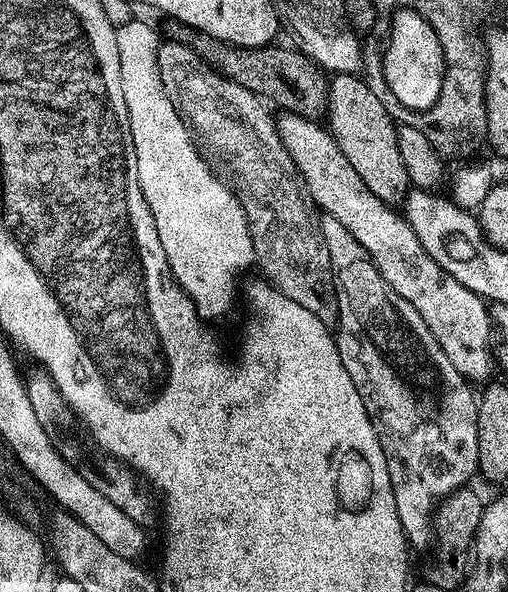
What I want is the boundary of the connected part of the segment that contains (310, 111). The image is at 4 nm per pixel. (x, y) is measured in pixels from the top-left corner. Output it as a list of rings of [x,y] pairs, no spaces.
[[[167,17],[165,37],[176,44],[184,44],[195,50],[202,61],[209,64],[216,73],[228,80],[240,84],[240,88],[248,88],[248,92],[257,94],[267,103],[275,102],[279,111],[299,114],[305,118],[322,120],[327,117],[330,104],[330,87],[327,75],[318,63],[302,53],[301,49],[285,50],[279,44],[268,46],[234,46],[219,38],[201,34],[196,28],[184,24],[180,20]]]

